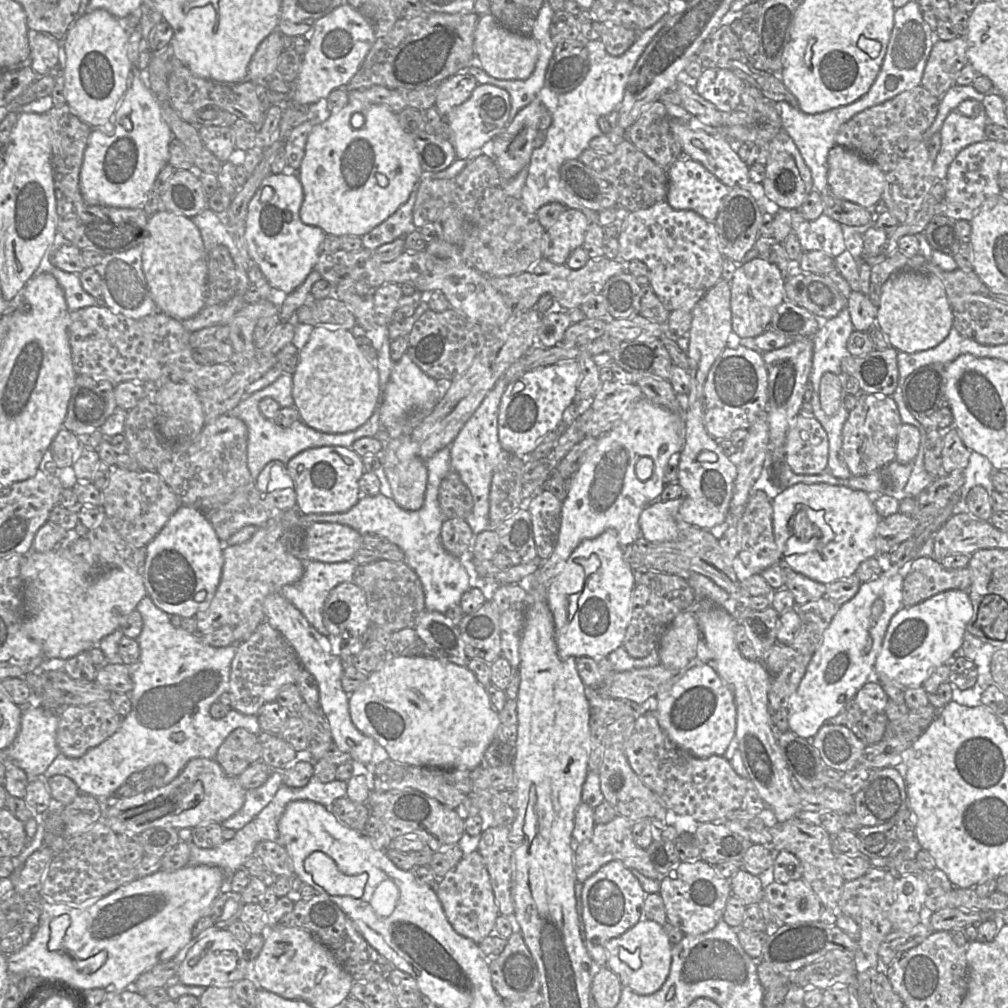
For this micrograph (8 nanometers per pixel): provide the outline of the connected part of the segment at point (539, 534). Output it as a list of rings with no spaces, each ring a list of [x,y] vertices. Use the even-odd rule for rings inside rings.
[[[545,489],[529,501],[528,511],[532,520],[537,555],[546,560],[551,556],[557,543],[562,501]]]

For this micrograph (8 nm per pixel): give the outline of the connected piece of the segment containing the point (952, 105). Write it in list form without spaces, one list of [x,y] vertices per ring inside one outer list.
[[[954,85],[952,86],[942,97],[940,100],[940,105],[938,108],[937,115],[932,123],[932,125],[928,128],[928,130],[924,133],[923,139],[928,143],[934,132],[938,132],[948,116],[950,112],[956,110],[958,105],[966,100],[966,99],[974,99],[982,102],[984,98],[984,94],[978,92],[973,85]]]

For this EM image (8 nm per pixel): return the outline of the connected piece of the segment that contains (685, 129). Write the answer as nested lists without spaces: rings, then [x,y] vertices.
[[[669,116],[669,119],[671,132],[679,138],[682,144],[683,156],[701,163],[709,172],[729,188],[734,186],[749,188],[749,167],[740,159],[738,152],[732,147],[729,139],[709,134],[704,129],[704,125],[693,117],[691,117],[690,120],[681,120]]]

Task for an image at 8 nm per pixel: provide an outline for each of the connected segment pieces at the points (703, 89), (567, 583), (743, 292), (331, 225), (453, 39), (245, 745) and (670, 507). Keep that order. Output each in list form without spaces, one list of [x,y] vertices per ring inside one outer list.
[[[703,69],[696,92],[722,112],[736,111],[741,104],[742,80],[728,69]]]
[[[607,529],[594,539],[582,541],[566,561],[564,568],[552,580],[547,595],[555,623],[555,637],[561,659],[570,656],[604,658],[624,645],[626,631],[632,615],[632,595],[635,588],[634,572],[624,559],[624,549],[617,531]]]
[[[750,250],[738,264],[730,284],[732,330],[740,338],[755,338],[771,323],[773,311],[784,301],[785,277],[779,268]]]
[[[349,99],[339,112],[332,113],[325,121],[316,124],[308,136],[305,154],[298,170],[304,194],[300,219],[306,225],[319,227],[326,235],[362,238],[409,199],[421,173],[412,136],[402,127],[399,115],[385,104]]]
[[[424,10],[415,17],[398,19],[386,34],[378,36],[358,71],[345,86],[347,91],[385,87],[400,94],[407,94],[413,90],[440,86],[445,80],[473,64],[475,29],[478,17],[475,12],[470,14],[447,14]]]
[[[236,728],[221,744],[215,759],[227,775],[239,777],[246,768],[261,759],[261,754],[259,735],[245,728]]]
[[[682,498],[671,501],[658,500],[647,506],[640,515],[640,538],[660,543],[677,540],[681,534],[678,509]]]

